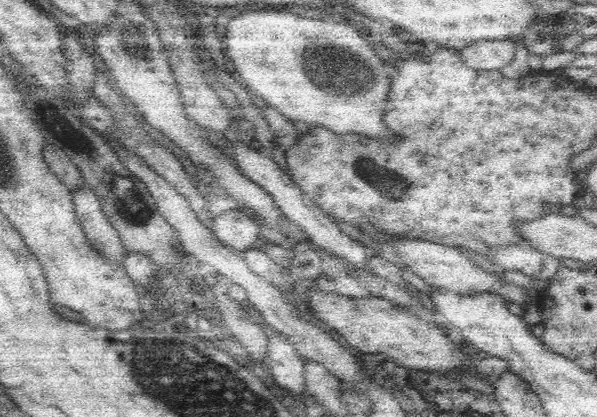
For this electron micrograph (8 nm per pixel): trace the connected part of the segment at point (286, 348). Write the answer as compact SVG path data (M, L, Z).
M268 324L260 325L268 335L270 341L270 353L267 358L270 376L282 390L294 396L307 397L305 392L304 362L297 354L292 344L286 341L284 335L278 335L269 328Z

